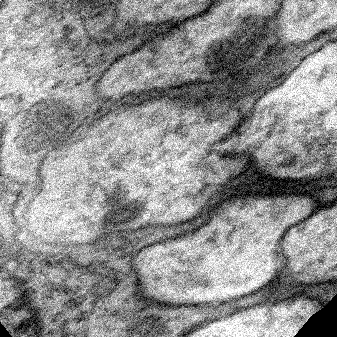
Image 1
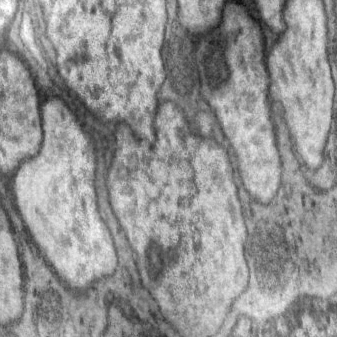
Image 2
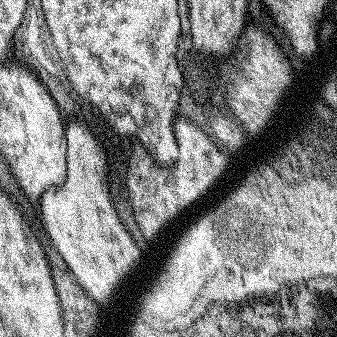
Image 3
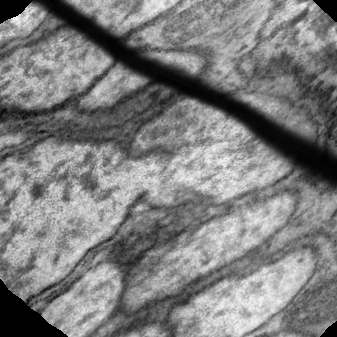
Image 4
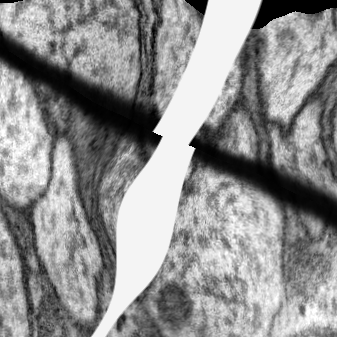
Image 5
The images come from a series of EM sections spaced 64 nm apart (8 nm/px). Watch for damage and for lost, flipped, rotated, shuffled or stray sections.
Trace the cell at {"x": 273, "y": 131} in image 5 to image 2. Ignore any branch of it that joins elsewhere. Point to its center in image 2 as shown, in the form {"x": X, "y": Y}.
{"x": 300, "y": 82}

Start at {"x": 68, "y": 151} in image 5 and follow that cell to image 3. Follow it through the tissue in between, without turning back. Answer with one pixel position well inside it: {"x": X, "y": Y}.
{"x": 82, "y": 223}

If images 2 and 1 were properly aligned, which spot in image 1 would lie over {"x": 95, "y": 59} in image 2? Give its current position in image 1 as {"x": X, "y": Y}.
{"x": 314, "y": 142}

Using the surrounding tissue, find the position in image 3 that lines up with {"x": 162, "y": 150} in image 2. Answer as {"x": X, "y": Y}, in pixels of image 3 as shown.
{"x": 184, "y": 165}

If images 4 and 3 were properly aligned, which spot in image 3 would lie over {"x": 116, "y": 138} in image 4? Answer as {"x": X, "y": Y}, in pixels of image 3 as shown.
{"x": 117, "y": 143}

